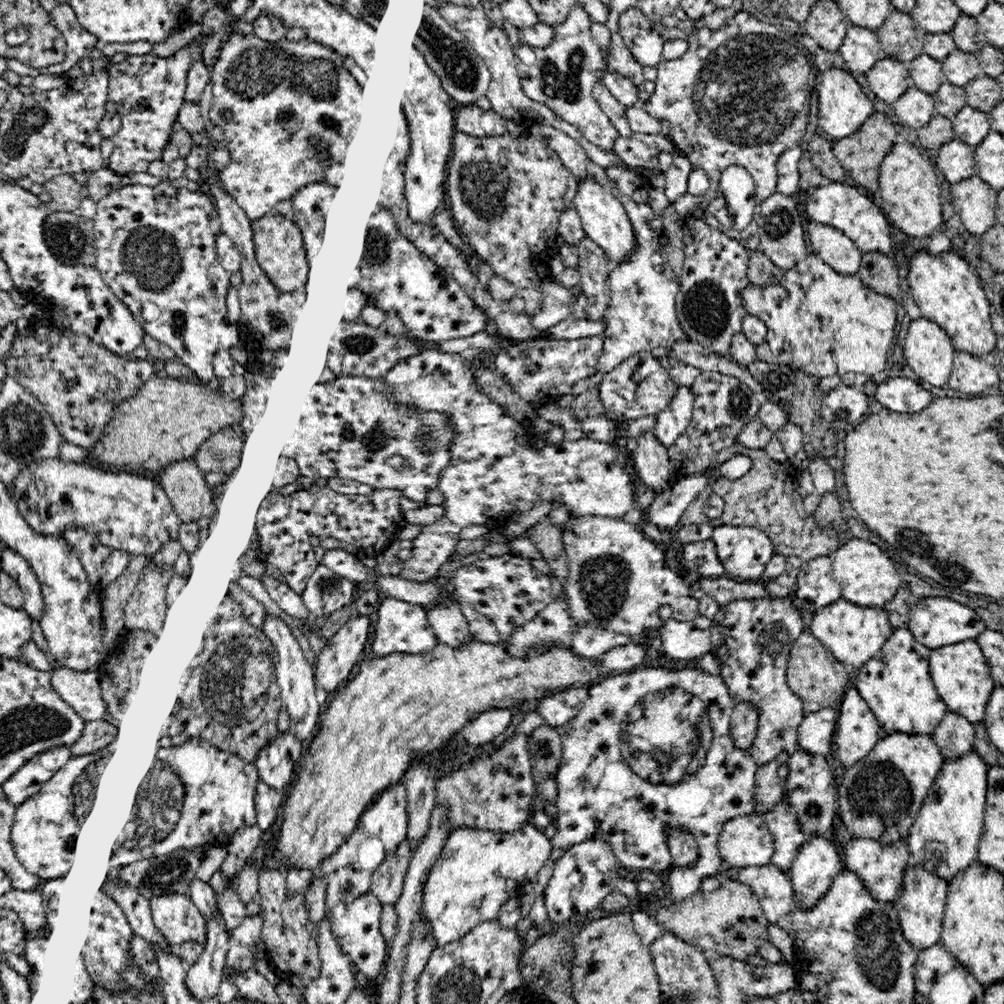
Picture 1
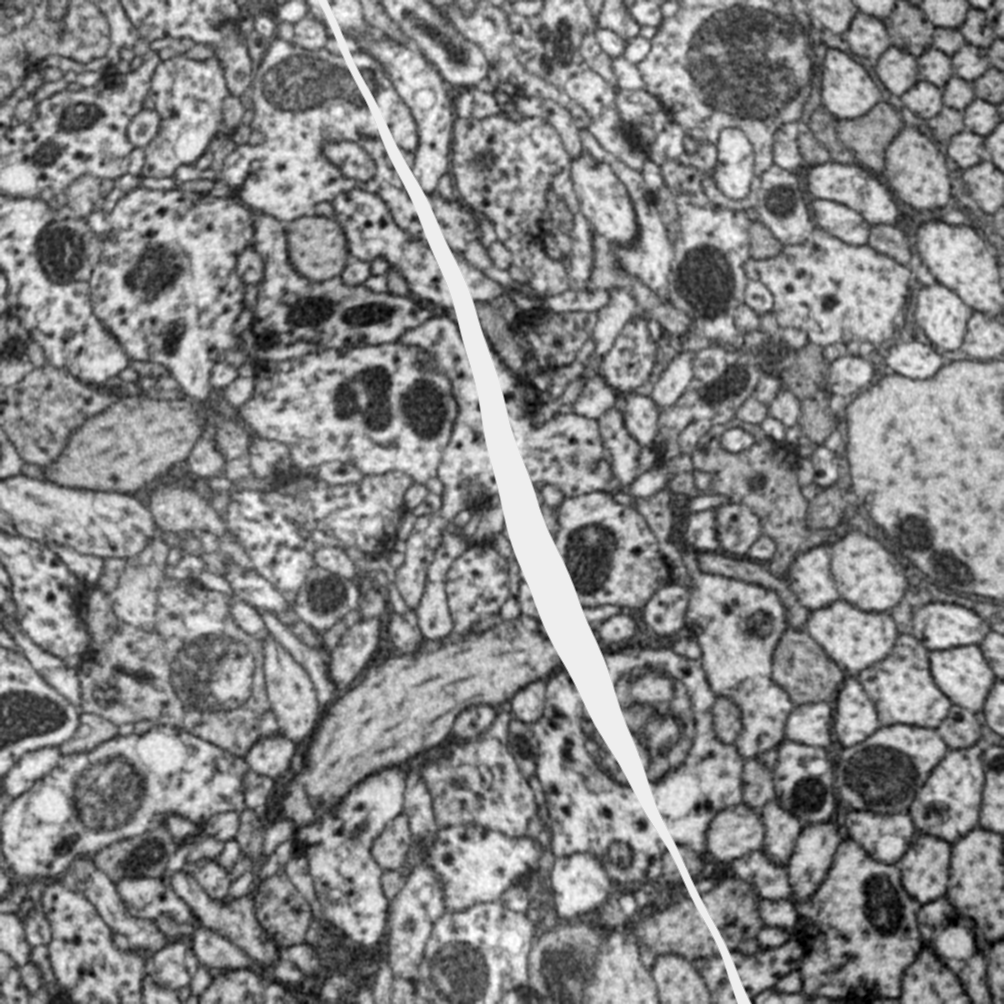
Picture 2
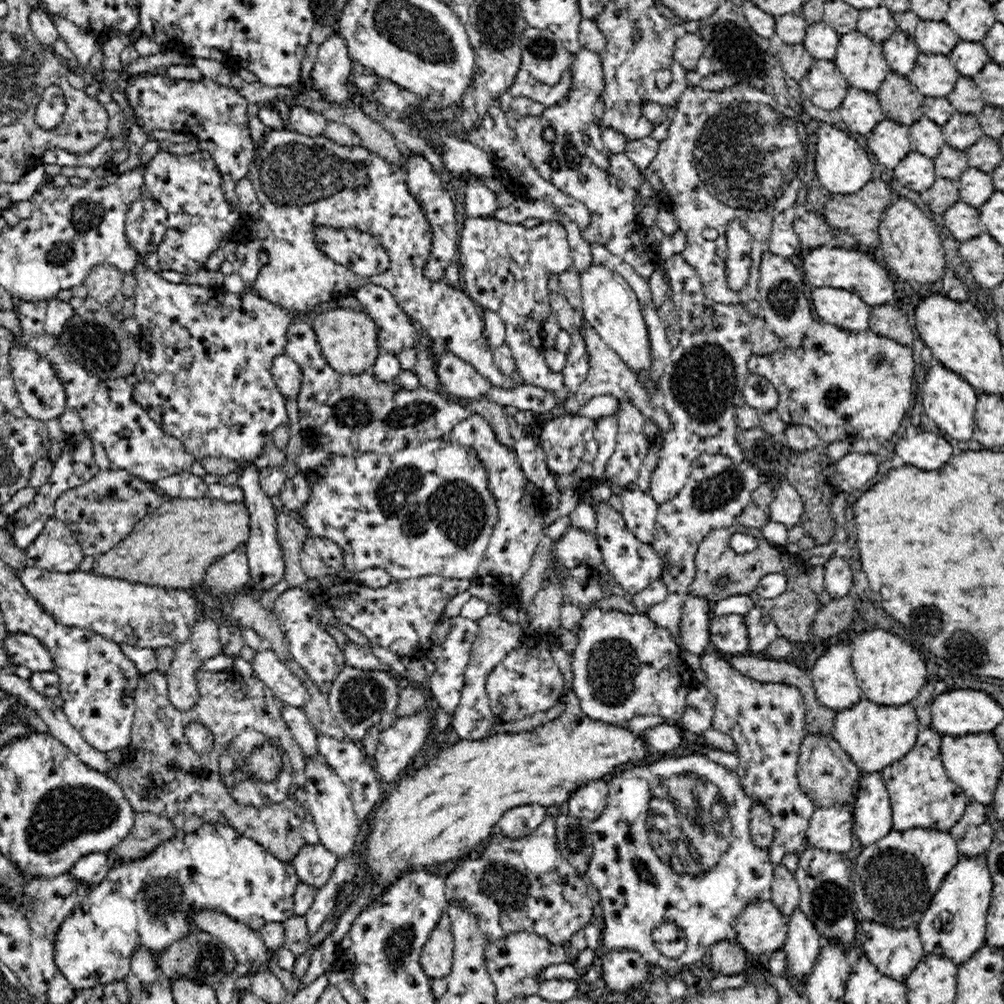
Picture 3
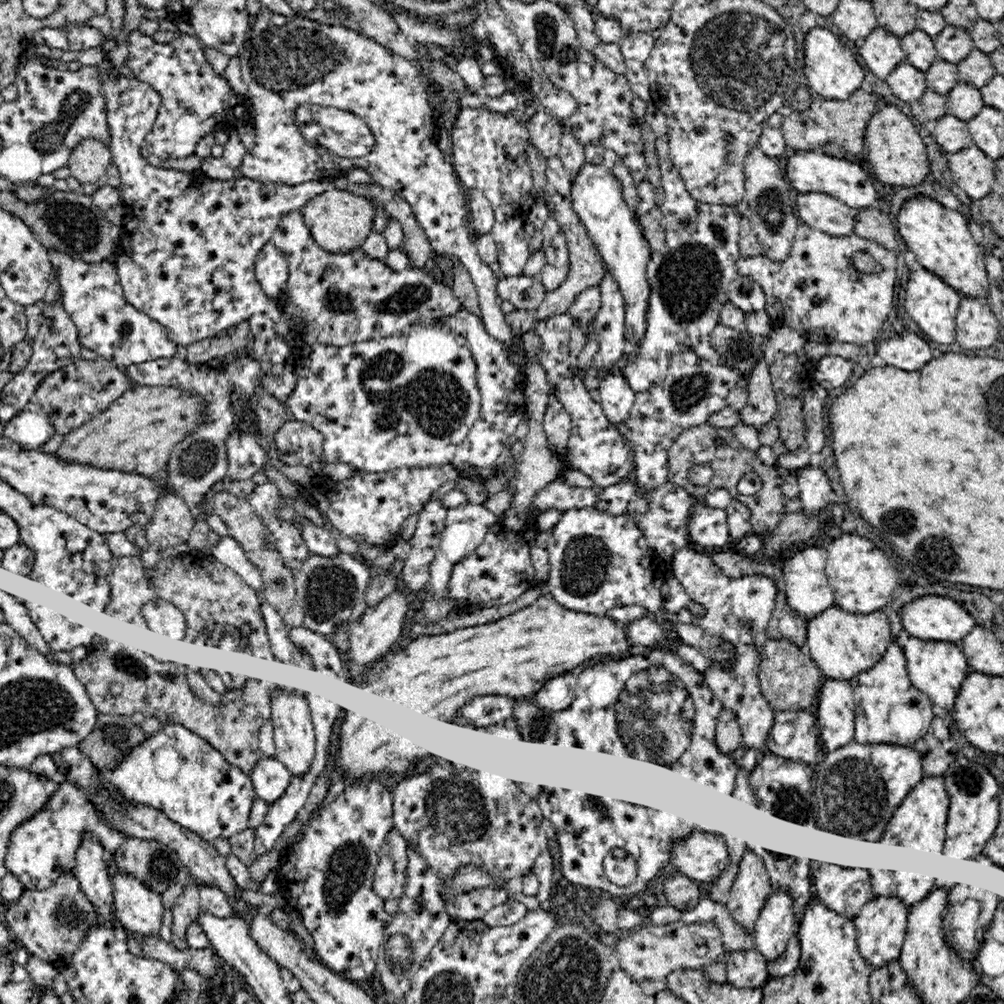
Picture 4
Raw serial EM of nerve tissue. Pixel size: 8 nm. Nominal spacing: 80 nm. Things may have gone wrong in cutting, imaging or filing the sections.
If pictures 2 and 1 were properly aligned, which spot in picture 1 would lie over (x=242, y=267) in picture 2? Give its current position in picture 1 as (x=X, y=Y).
(x=224, y=263)

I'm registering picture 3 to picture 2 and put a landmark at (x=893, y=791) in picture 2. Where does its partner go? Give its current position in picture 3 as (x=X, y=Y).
(x=905, y=898)

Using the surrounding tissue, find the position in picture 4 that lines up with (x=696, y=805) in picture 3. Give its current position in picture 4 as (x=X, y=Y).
(x=664, y=698)

